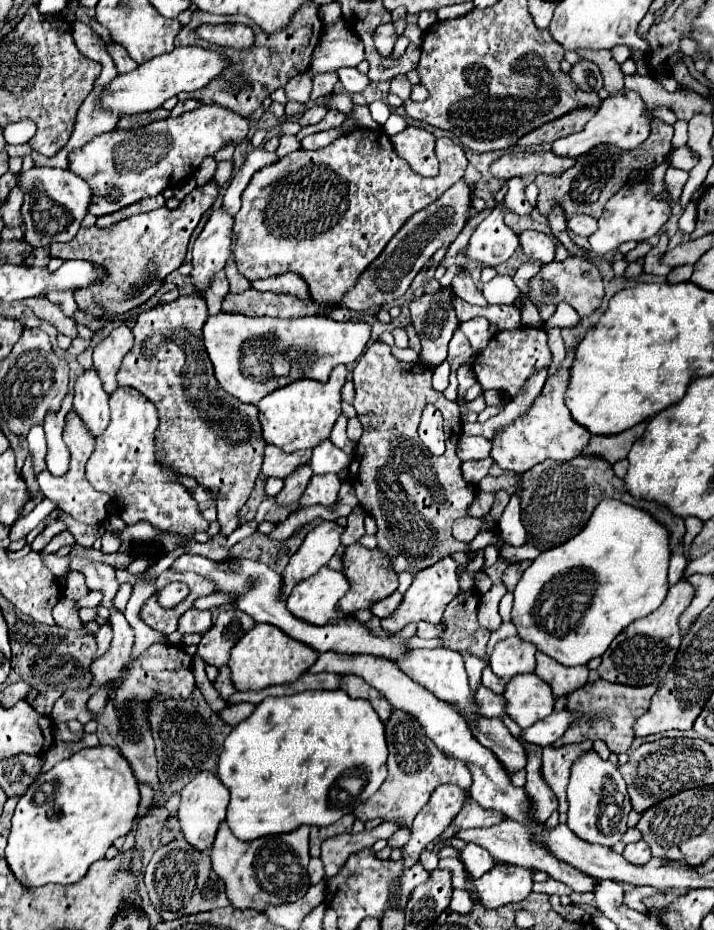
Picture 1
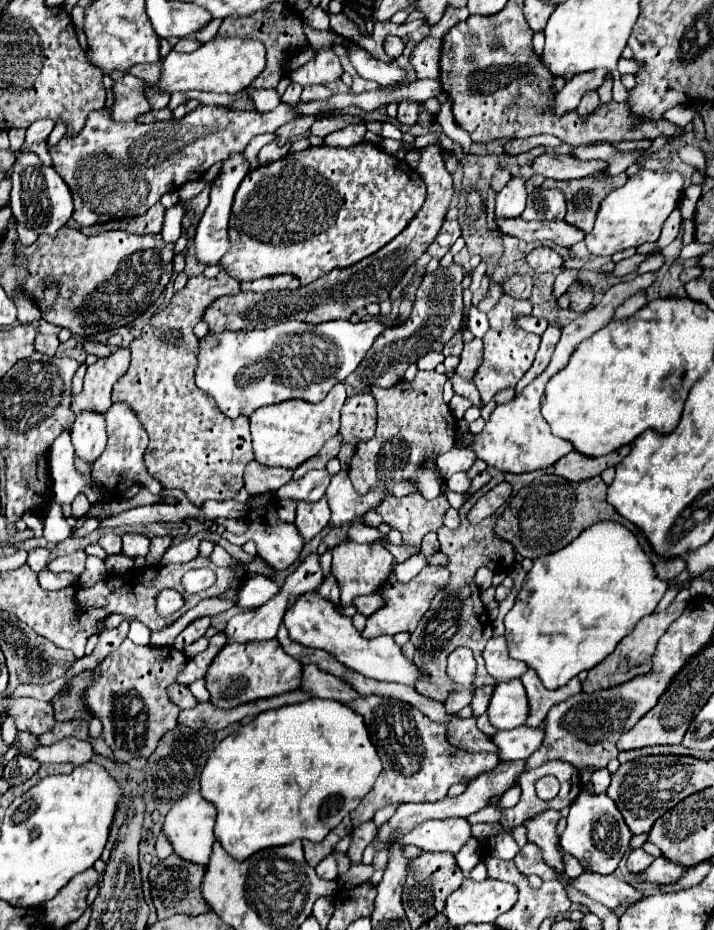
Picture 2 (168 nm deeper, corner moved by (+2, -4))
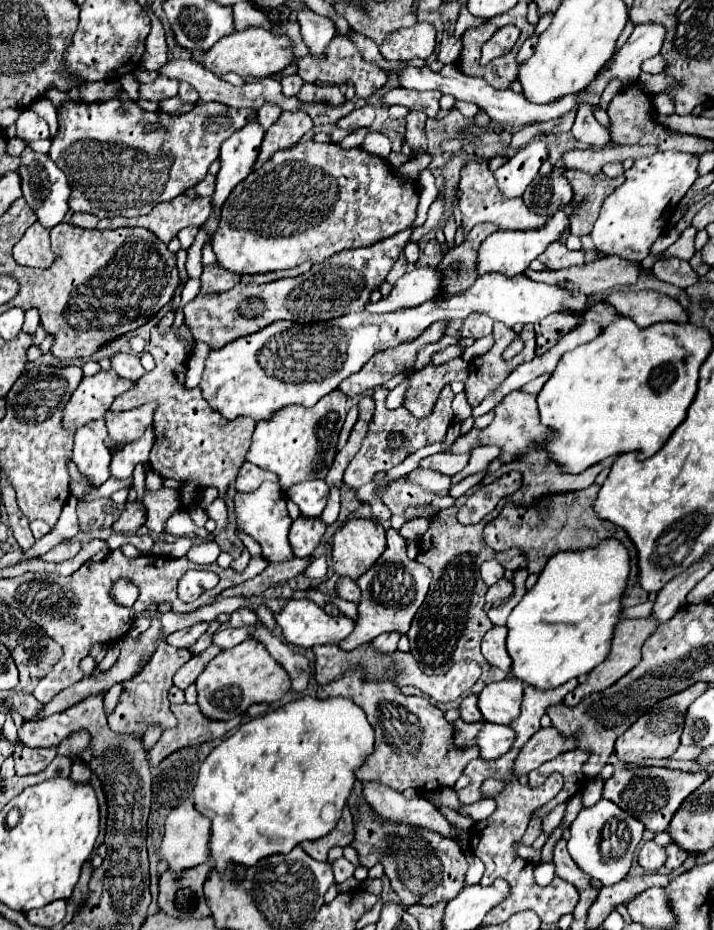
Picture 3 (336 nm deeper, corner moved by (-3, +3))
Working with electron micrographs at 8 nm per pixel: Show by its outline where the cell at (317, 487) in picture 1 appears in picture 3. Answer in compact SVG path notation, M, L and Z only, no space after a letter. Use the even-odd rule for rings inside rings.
M298 518L290 528L290 544L298 558L308 558L318 546L322 534L326 532L326 524L322 518Z

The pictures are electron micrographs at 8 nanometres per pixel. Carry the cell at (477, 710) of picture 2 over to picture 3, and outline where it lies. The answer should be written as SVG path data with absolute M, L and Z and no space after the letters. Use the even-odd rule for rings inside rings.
M470 694L470 696L466 696L464 700L462 700L462 704L460 704L460 716L462 716L462 720L466 720L466 722L476 722L476 720L480 720L480 708L478 708L478 696L476 694Z

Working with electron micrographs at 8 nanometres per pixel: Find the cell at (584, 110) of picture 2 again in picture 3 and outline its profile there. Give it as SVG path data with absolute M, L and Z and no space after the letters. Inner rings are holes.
M580 104L576 112L576 122L572 126L572 134L590 146L604 146L610 140L610 134L606 128L598 124L594 118L594 104Z

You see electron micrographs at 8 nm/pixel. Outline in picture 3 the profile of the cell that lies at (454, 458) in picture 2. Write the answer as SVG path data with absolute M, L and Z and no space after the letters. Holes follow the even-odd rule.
M440 452L440 454L434 454L434 456L428 456L420 462L422 468L432 468L432 470L438 470L446 476L454 476L458 474L460 470L464 470L464 466L468 464L470 460L470 454L450 454L450 452Z

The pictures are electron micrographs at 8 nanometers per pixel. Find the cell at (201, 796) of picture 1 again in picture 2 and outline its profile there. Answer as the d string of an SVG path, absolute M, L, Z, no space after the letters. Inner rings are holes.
M195 791L191 795L179 799L171 807L171 811L167 813L165 823L163 823L163 833L169 839L175 855L179 855L185 861L197 863L197 865L207 865L213 843L215 843L213 825L215 825L215 809L211 809L211 805L207 805L207 801L201 801L199 791Z

